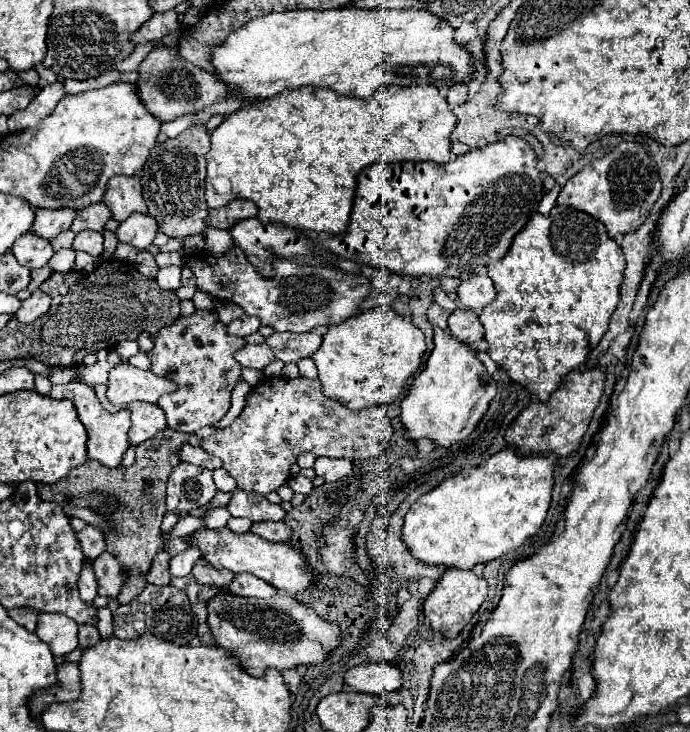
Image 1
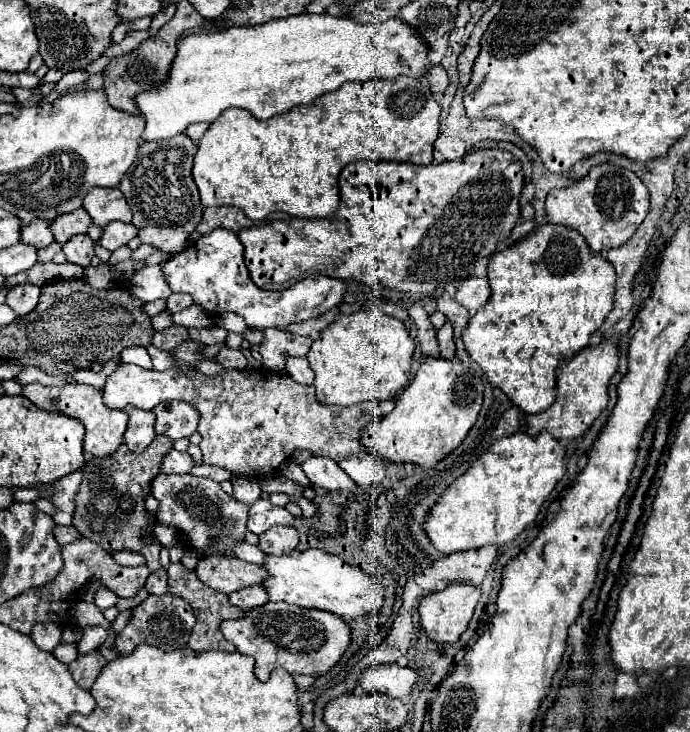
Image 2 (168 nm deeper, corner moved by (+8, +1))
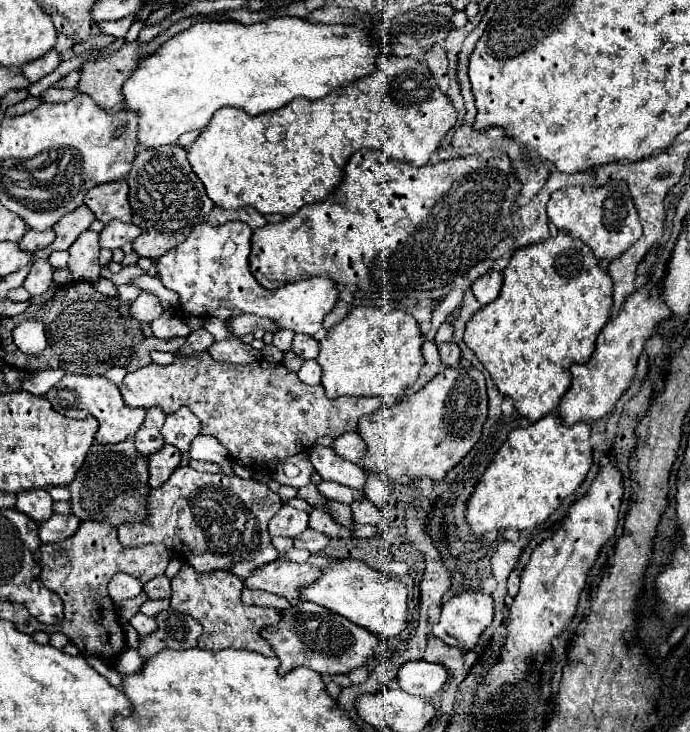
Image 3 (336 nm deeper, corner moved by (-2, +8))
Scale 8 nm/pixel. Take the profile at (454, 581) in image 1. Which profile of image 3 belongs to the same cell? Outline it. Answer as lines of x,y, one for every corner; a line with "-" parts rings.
466,589
442,605
440,617
432,625
432,633
446,645
470,651
474,649
480,633
492,623
492,615
492,597
478,589

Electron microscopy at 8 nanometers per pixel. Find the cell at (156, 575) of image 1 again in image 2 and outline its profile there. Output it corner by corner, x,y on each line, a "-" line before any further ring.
156,570
148,576
146,580
146,586
148,594
156,594
156,596
162,596
168,592
168,586
166,586
166,572
164,570

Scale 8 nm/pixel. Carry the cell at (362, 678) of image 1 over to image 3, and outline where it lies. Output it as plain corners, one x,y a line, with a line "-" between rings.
406,661
398,673
398,685
402,691
418,697
432,697
436,695
442,685
446,683
446,667
440,663
428,663
428,661

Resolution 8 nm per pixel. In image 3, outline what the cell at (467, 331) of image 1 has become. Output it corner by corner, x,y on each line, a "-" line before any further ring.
448,341
448,343
440,343
438,345
440,349
440,355
442,355
442,361
450,367
456,367
460,363
460,347
454,343
454,341

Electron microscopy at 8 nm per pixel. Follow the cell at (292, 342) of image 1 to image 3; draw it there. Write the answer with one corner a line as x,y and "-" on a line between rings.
296,333
294,341
292,341
292,351
302,357
302,359
316,359
318,355
318,341
310,335
304,333

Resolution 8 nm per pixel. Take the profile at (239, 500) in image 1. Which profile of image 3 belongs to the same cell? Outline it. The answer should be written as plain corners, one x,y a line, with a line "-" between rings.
286,503
270,519
270,525
268,525
270,535
282,535
282,537
290,537
290,539
300,535
306,527
308,527
308,513
298,511

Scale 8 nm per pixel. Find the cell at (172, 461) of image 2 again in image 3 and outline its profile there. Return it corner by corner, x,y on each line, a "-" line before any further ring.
164,445
160,451
156,451
148,457
148,471
150,471
148,483
152,489
158,489
164,481
168,481
168,477
180,463
180,457
182,457
180,449
172,447
172,445

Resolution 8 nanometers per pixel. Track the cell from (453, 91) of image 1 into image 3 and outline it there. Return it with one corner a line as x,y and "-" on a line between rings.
434,45
426,51
426,63
432,71
434,77
444,77
448,71
448,59
446,59
446,51
440,45

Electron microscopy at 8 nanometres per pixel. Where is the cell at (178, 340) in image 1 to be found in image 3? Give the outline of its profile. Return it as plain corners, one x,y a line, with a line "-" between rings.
180,407
178,411
166,415
162,437
166,443
176,445
180,451
188,451
194,437
200,435
200,419
188,409

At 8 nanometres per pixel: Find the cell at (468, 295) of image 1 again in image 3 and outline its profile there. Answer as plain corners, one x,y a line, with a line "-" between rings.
492,269
472,283
472,293
482,305
488,305
498,297
500,287
502,287
502,273

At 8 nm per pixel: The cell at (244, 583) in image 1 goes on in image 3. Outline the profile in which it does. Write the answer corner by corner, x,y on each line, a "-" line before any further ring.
242,589
242,603
246,605
262,605
262,607
274,607
274,609
284,609
290,607
290,603
270,591
250,591
250,589

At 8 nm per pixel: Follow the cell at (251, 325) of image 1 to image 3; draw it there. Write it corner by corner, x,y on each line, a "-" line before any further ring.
204,327
198,329
198,331
192,331
192,333
188,335
186,343
180,347
180,355
188,357
188,355
192,355
194,351
206,351
214,341
216,341
214,335
210,335

